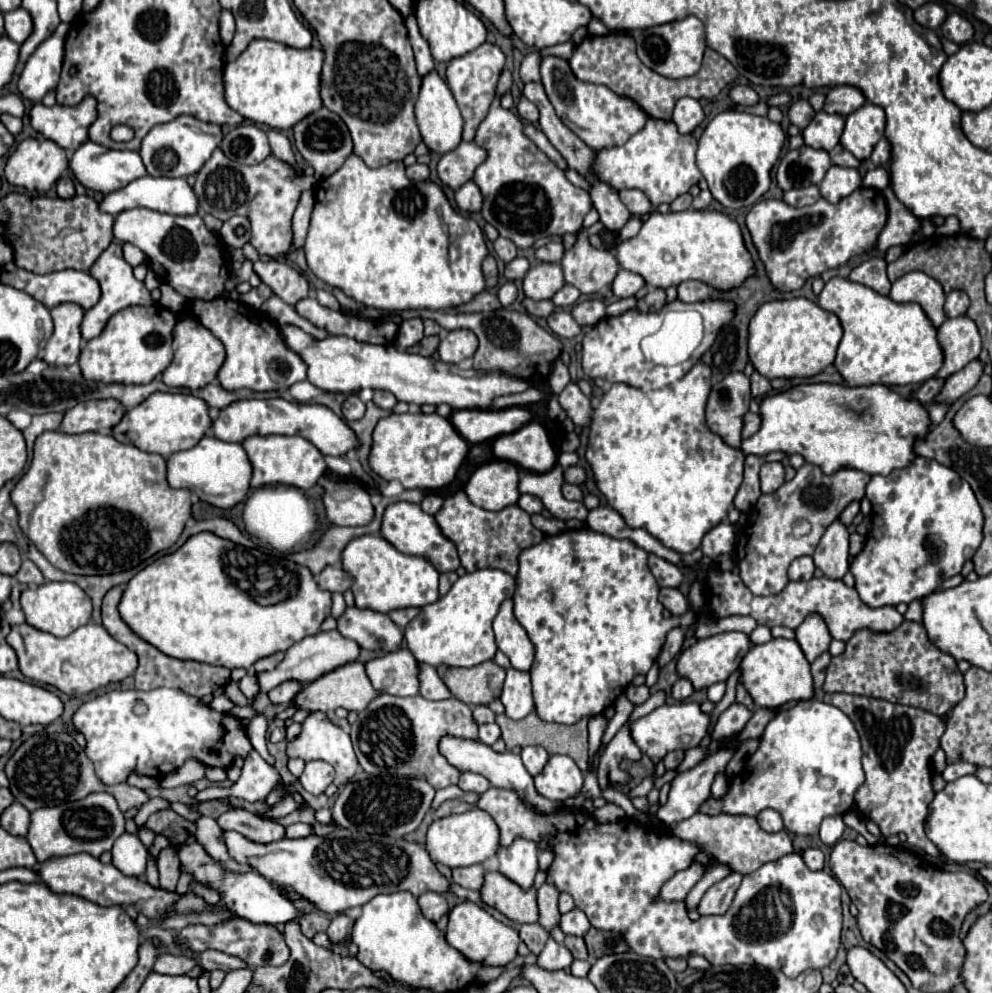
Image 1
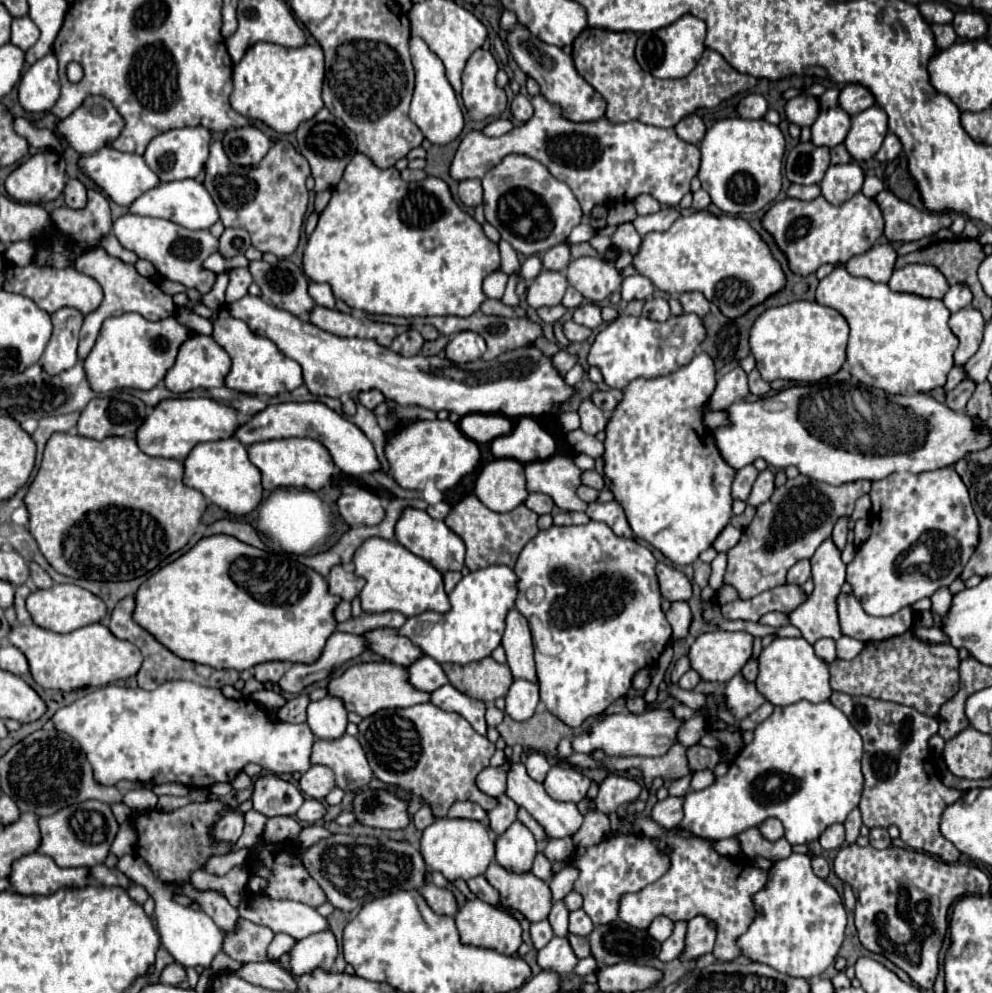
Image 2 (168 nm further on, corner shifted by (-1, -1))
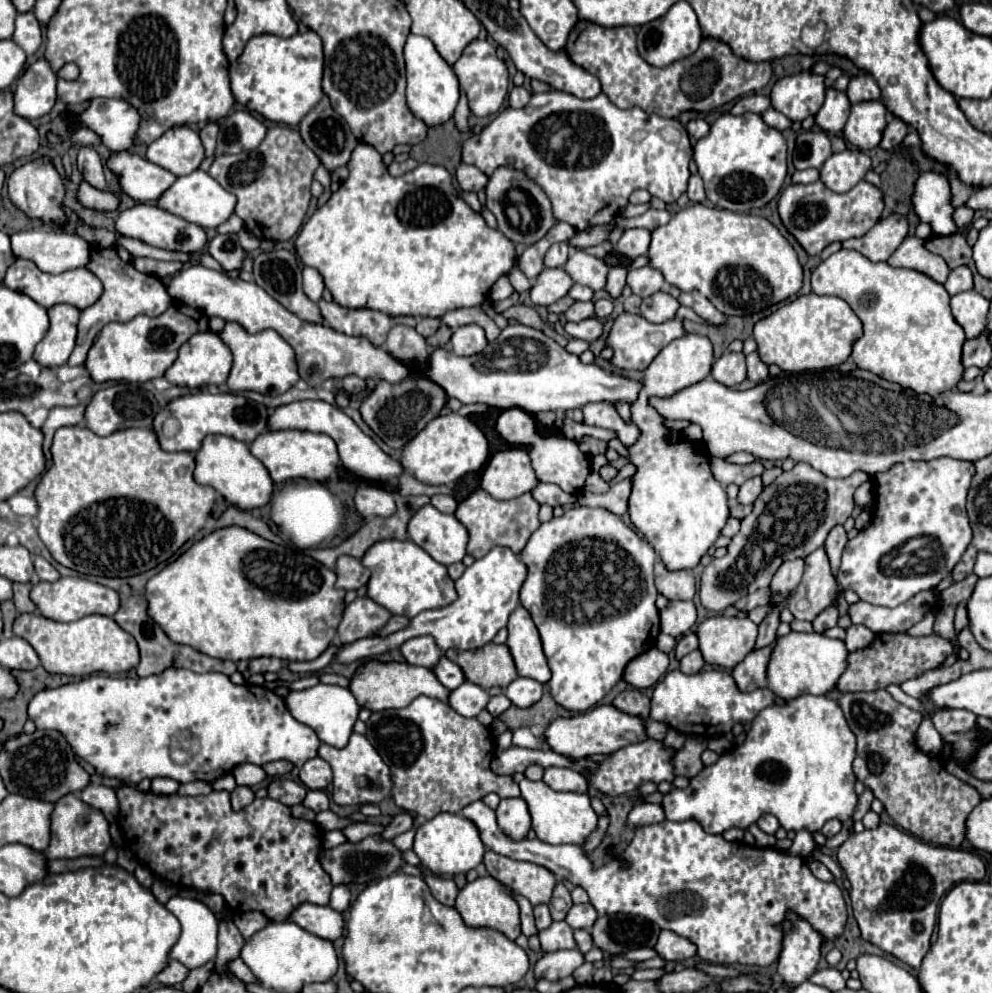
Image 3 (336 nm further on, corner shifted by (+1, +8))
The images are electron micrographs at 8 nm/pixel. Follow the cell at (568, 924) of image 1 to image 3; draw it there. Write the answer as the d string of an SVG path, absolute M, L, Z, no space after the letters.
M583 903L583 905L573 905L571 911L567 913L565 921L573 927L573 929L589 929L593 927L593 923L597 921L597 911L591 903Z

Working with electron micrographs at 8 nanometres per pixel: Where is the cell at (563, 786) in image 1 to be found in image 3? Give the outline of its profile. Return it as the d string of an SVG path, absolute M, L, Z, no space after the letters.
M549 767L545 769L543 781L555 789L555 791L575 791L575 793L587 793L587 779L573 771L573 769L565 769L565 767Z

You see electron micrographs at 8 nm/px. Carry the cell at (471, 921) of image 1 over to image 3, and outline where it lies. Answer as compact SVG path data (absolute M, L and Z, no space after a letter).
M481 875L475 881L469 881L457 897L455 909L463 917L469 927L491 927L505 933L509 939L517 939L521 935L521 921L519 921L519 905L513 897L513 891L493 879L491 875Z

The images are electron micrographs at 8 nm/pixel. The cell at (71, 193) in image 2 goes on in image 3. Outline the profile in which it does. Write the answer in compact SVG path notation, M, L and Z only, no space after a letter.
M81 183L79 185L79 191L77 191L77 197L79 197L79 203L83 203L85 207L89 209L95 209L95 211L105 211L105 213L111 213L119 207L119 199L109 193L109 191L99 191L95 187L91 187L89 183Z

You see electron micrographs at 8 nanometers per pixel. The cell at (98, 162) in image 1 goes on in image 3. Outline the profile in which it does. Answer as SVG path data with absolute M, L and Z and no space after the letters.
M131 151L113 153L107 165L119 175L121 189L141 203L157 201L177 181L177 175L171 171L153 165Z

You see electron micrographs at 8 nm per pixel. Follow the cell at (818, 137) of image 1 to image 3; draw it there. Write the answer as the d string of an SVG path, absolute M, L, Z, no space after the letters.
M831 87L827 91L823 107L815 115L815 123L827 133L839 133L849 119L849 111L851 111L851 103L845 91L837 91Z

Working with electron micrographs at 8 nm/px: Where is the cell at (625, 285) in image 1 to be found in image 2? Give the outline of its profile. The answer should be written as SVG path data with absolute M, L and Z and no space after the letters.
M633 274L627 276L621 284L621 298L623 300L645 300L653 294L653 284L649 278L641 276L641 274Z

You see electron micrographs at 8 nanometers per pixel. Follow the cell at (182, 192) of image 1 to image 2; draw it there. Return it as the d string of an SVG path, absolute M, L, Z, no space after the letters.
M175 180L175 182L161 182L159 188L151 188L139 196L129 206L129 212L141 214L141 216L155 216L155 218L165 218L175 224L181 224L189 230L205 230L211 228L213 222L219 220L217 208L209 196L209 192L203 188L201 182L197 180Z

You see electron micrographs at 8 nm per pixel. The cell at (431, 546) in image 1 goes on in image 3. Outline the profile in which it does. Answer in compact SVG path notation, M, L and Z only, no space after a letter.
M425 505L409 521L409 539L413 543L417 543L419 547L423 547L435 561L439 561L443 565L451 565L465 557L465 553L467 553L465 547L467 547L469 535L467 535L465 525L455 515L445 515L445 513L437 511L433 505Z

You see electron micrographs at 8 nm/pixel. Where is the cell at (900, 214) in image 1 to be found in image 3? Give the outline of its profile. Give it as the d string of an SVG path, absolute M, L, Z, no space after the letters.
M957 207L953 217L955 217L955 223L957 223L959 227L965 227L965 225L971 225L973 215L975 215L973 209L969 209L969 207Z

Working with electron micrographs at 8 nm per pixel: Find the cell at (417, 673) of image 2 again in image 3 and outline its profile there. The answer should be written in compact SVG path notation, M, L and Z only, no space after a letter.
M441 657L441 661L437 663L437 667L433 669L437 679L447 687L447 689L457 689L461 683L465 683L465 673L461 671L461 667L445 657Z

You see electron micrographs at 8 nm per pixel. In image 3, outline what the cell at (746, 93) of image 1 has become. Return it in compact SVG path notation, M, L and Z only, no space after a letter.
M745 95L745 97L741 97L737 103L735 103L735 107L731 109L731 113L735 113L735 115L739 115L739 113L745 113L745 111L753 111L753 113L757 113L757 115L761 115L763 111L767 111L769 109L769 97L765 97L765 95Z

